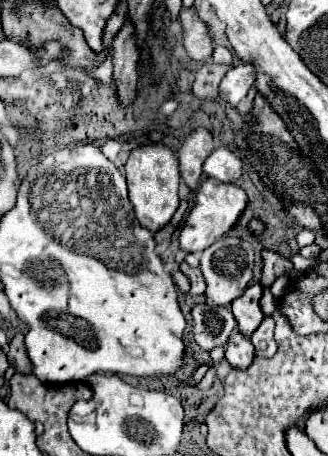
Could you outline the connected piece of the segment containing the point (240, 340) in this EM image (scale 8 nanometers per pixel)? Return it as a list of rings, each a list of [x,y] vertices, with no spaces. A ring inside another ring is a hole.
[[[234,330],[226,346],[226,360],[230,362],[232,368],[246,370],[252,364],[252,358],[254,358],[254,346],[250,338],[244,338],[238,330]]]

